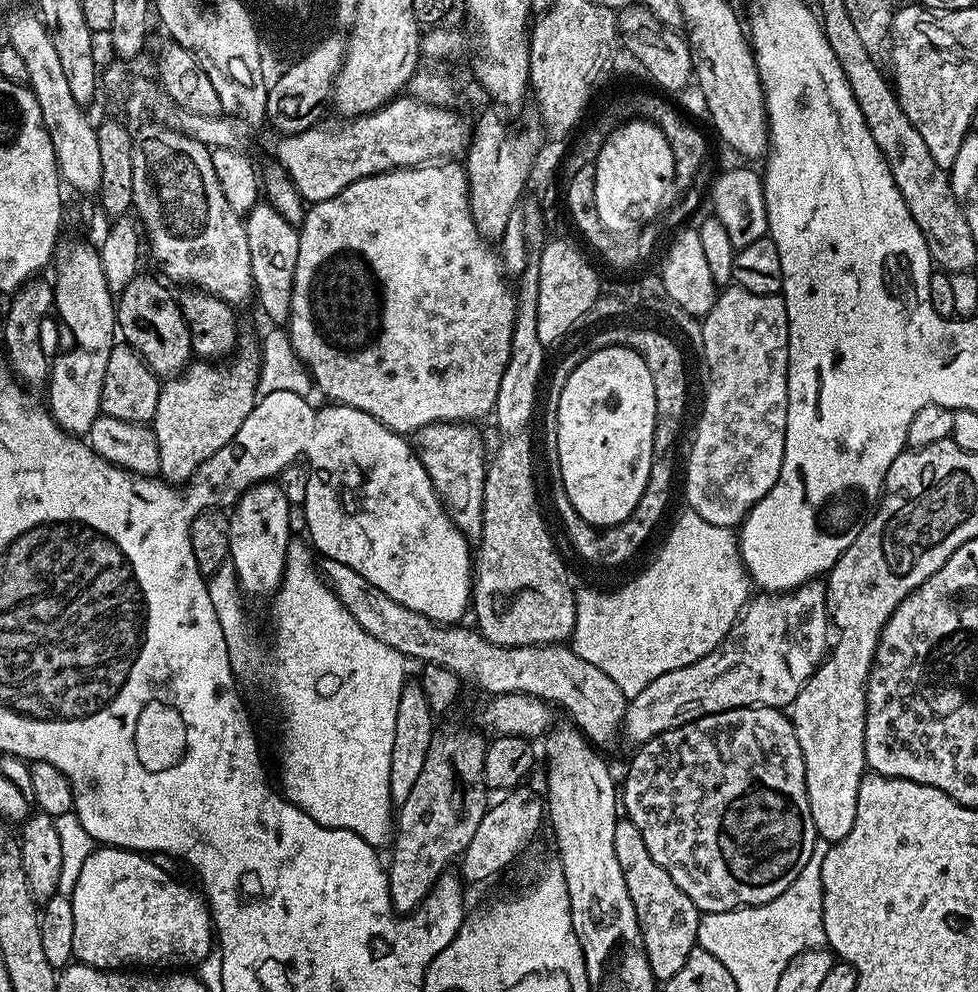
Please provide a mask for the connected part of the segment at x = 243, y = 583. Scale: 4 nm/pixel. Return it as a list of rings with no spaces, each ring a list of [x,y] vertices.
[[[279,483],[255,484],[231,509],[228,516],[228,560],[236,571],[236,583],[243,595],[271,597],[284,577],[286,554],[293,539],[292,516]]]

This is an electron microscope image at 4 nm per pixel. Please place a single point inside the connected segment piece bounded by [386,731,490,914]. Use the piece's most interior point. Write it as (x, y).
(435, 824)

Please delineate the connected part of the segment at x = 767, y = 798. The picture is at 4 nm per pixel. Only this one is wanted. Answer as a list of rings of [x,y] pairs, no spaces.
[[[731,708],[718,714],[706,714],[694,722],[686,722],[674,730],[666,730],[635,749],[632,761],[628,764],[628,773],[622,776],[622,812],[627,819],[638,826],[650,858],[670,874],[674,886],[694,902],[701,913],[732,912],[736,908],[752,908],[756,904],[765,904],[790,882],[794,882],[803,867],[810,861],[811,851],[817,838],[814,830],[814,818],[810,818],[810,798],[806,798],[806,766],[802,762],[802,746],[798,746],[798,734],[794,734],[791,719],[779,708]]]

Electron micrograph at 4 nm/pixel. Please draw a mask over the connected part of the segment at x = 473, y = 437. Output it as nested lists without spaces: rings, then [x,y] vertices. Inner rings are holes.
[[[468,422],[459,424],[431,424],[414,433],[414,451],[422,462],[430,482],[440,495],[448,517],[469,541],[479,541],[484,521],[484,473],[486,451],[481,429]]]

